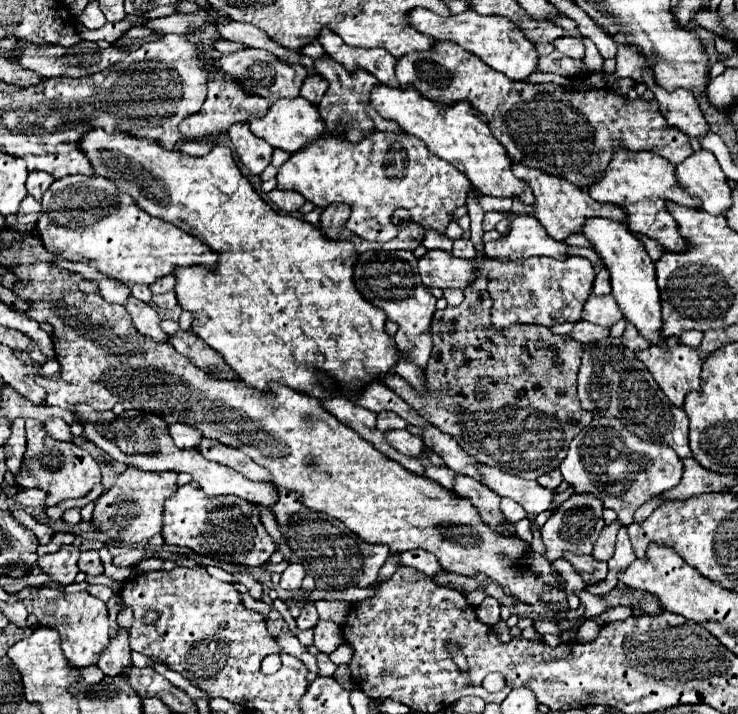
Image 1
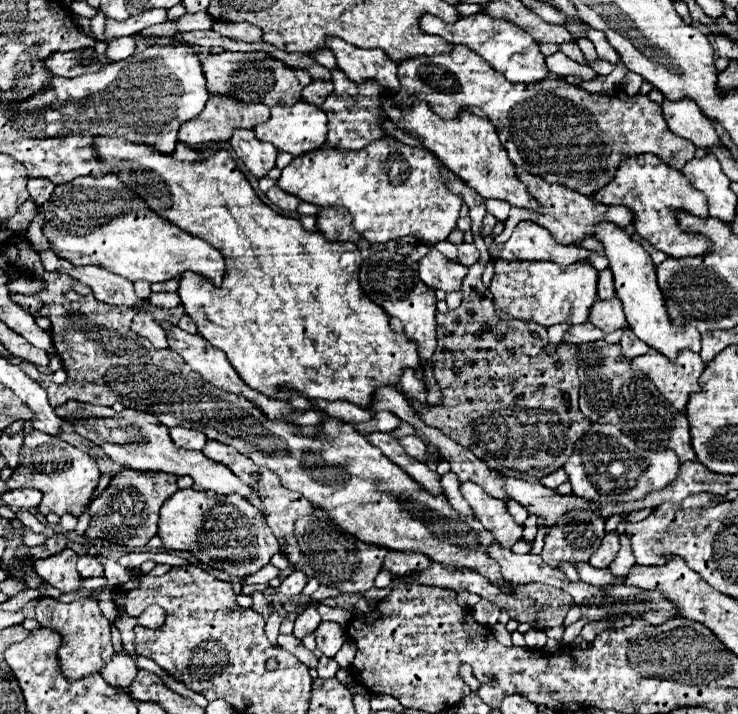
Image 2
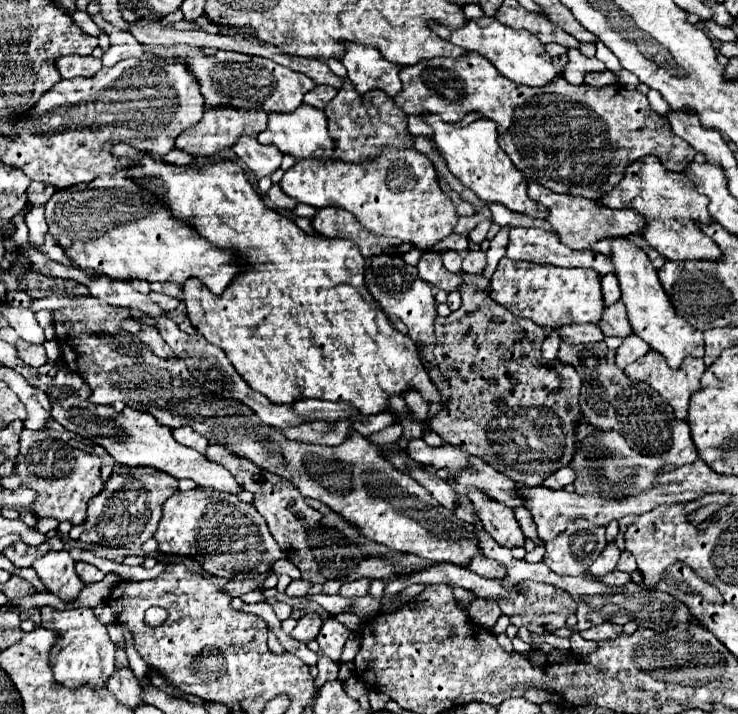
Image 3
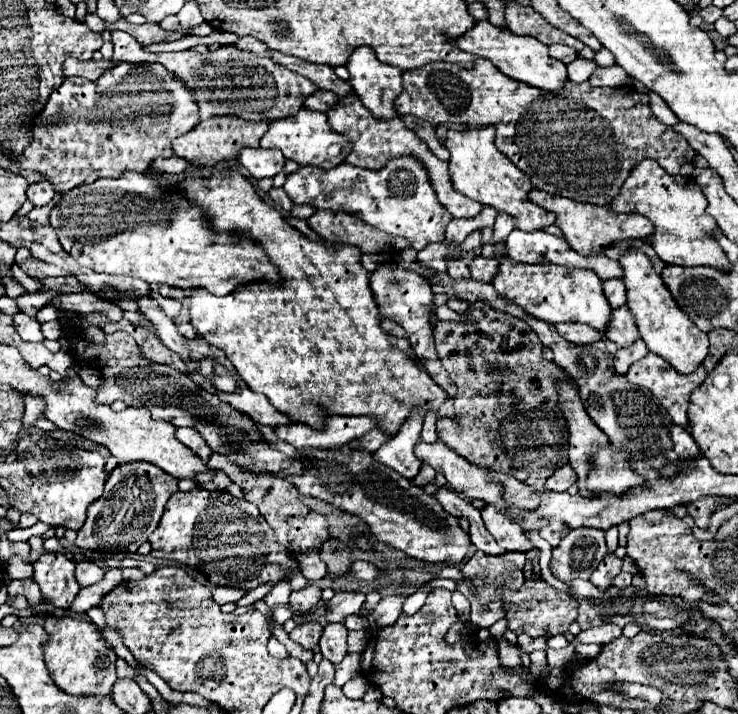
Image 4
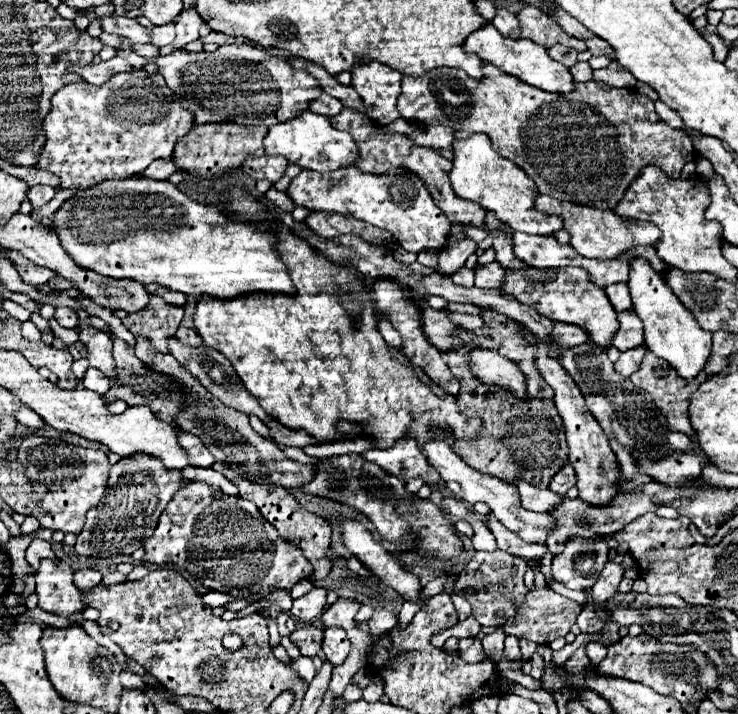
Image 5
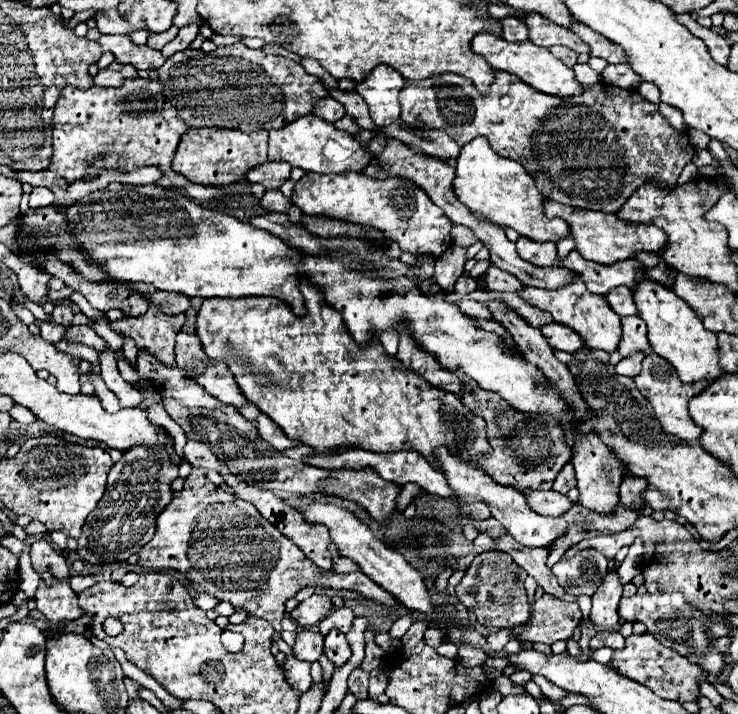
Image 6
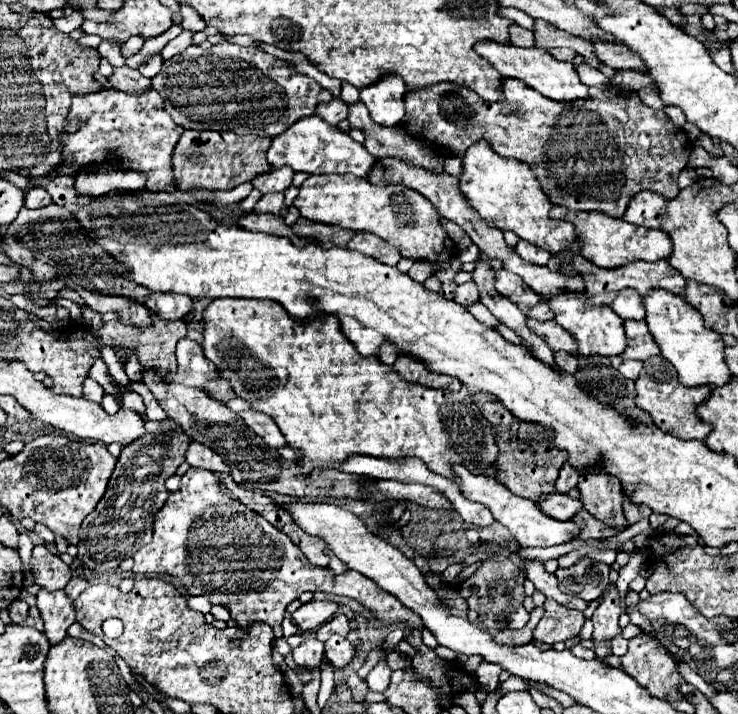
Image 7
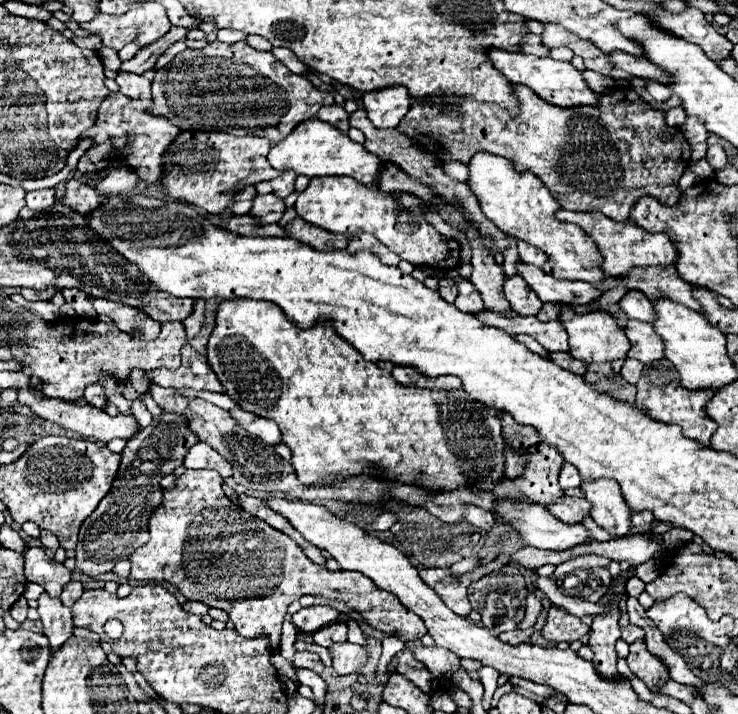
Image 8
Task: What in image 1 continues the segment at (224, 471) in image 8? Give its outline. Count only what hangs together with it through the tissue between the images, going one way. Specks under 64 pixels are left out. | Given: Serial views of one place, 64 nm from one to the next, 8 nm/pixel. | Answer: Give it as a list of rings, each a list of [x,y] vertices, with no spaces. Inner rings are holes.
[[[172,424],[170,436],[178,448],[198,448],[202,440],[202,434],[196,428],[186,424]]]

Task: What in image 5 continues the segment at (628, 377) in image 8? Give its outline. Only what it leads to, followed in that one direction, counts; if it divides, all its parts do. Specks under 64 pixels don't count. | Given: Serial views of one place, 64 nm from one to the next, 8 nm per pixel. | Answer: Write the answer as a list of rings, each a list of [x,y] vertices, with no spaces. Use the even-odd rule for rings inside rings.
[[[638,346],[638,348],[634,348],[634,350],[622,352],[620,358],[618,358],[618,362],[614,364],[614,370],[616,370],[620,376],[628,378],[632,372],[636,372],[636,368],[640,366],[644,354],[646,354],[646,346]]]

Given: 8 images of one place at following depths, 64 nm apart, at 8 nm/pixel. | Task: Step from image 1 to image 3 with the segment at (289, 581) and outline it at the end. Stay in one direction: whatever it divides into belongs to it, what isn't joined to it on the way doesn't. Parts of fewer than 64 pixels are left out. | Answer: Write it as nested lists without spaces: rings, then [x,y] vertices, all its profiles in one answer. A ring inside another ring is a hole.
[[[296,580],[296,582],[292,582],[288,588],[286,588],[286,596],[290,596],[290,598],[304,598],[304,596],[308,596],[310,594],[310,582],[306,582],[306,580]]]

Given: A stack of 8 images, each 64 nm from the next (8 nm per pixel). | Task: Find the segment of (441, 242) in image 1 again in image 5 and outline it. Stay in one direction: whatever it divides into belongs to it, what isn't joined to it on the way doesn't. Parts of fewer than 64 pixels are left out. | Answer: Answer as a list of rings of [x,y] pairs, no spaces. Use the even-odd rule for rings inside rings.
[[[460,268],[460,272],[452,274],[452,282],[458,284],[458,286],[466,286],[466,288],[472,288],[474,286],[474,270],[468,270],[468,268]]]

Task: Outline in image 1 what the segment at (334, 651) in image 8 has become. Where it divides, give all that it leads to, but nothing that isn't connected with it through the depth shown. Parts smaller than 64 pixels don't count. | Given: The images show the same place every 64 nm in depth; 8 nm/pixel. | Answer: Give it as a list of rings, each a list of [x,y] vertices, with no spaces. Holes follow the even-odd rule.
[[[320,620],[314,628],[314,646],[324,654],[332,654],[340,644],[344,644],[342,628],[332,620]]]

